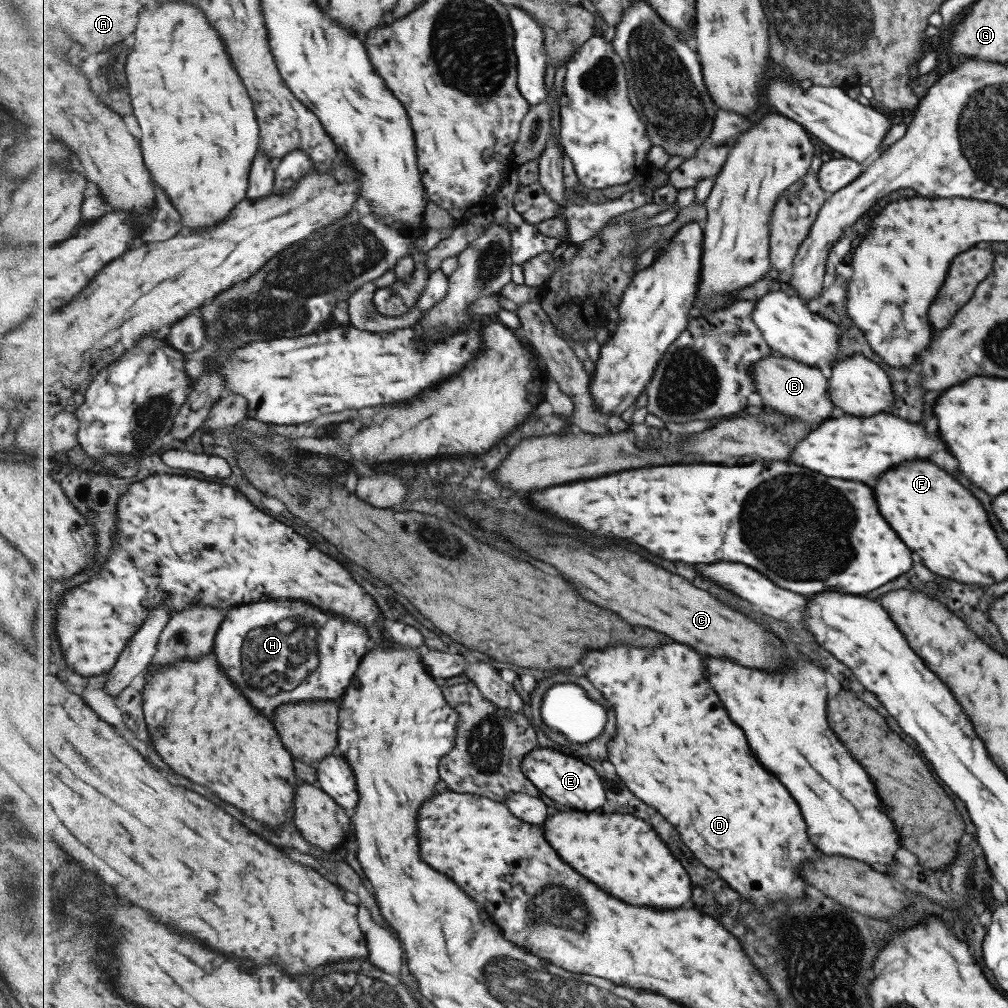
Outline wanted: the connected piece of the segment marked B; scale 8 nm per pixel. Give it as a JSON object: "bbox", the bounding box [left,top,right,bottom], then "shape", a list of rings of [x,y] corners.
{"bbox":[753,352,833,424],"shape":[[[774,352],[773,355],[753,363],[753,376],[757,384],[757,393],[762,397],[763,404],[785,415],[811,424],[815,424],[815,418],[817,418],[817,424],[819,424],[823,418],[829,416],[833,408],[827,394],[828,382],[825,382],[825,376],[821,376],[817,367],[811,367]]]}

